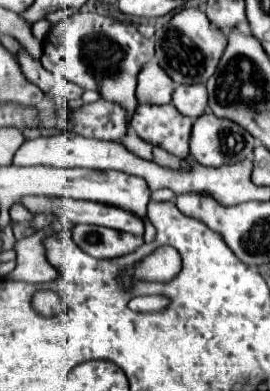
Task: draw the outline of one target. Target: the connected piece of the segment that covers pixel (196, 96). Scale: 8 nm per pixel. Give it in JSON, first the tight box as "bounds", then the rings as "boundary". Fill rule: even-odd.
{"bounds":[172,86,206,118],"boundary":[[[178,86],[172,96],[172,106],[190,118],[198,118],[206,112],[206,86]]]}

